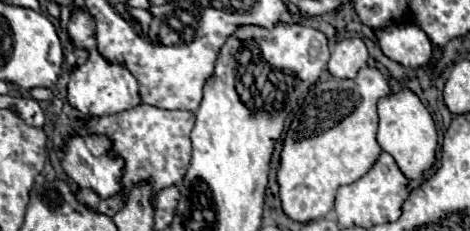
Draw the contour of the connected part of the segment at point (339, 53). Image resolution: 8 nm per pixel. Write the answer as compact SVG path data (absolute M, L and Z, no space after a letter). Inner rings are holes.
M349 38L349 40L341 40L335 50L331 52L331 60L329 60L329 72L335 78L347 80L347 78L355 78L357 72L367 64L367 46L363 44L363 40L359 38Z

